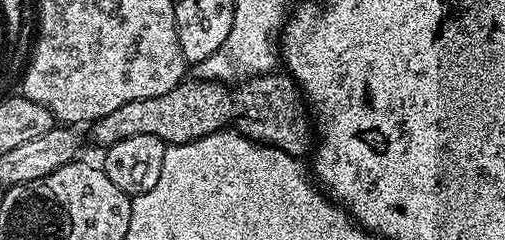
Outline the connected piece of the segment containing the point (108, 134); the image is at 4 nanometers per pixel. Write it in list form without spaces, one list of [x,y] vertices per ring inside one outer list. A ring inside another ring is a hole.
[[[271,71],[265,75],[239,79],[233,83],[184,79],[176,87],[172,87],[172,91],[164,91],[164,95],[152,95],[152,99],[135,99],[133,103],[124,103],[124,107],[93,122],[88,132],[99,147],[105,147],[112,143],[120,143],[120,139],[128,139],[131,135],[156,135],[156,139],[166,142],[167,146],[183,145],[204,135],[226,130],[239,133],[242,137],[247,137],[249,141],[256,141],[260,145],[274,145],[277,149],[283,149],[288,155],[299,159],[305,158],[305,153],[307,152],[307,156],[312,149],[312,125],[308,120],[307,106],[300,96],[294,78],[282,71]]]

